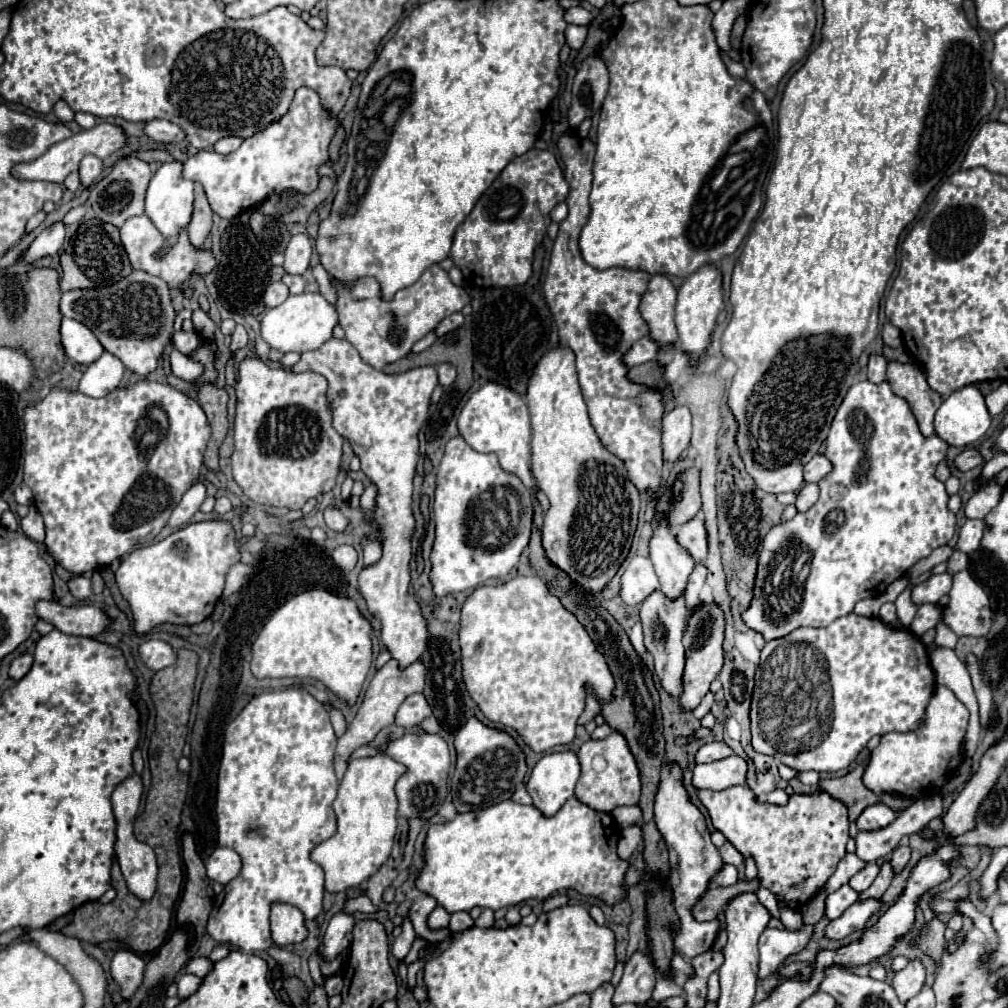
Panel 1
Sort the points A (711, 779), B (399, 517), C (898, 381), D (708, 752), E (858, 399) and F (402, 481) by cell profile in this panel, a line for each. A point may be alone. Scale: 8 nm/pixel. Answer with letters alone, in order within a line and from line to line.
A
B F
C
D
E

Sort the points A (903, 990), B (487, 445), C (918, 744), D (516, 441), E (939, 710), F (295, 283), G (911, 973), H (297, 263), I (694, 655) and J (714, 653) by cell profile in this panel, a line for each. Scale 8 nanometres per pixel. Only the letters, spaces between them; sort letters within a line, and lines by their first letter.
A G
B D
C E
F
H
I J

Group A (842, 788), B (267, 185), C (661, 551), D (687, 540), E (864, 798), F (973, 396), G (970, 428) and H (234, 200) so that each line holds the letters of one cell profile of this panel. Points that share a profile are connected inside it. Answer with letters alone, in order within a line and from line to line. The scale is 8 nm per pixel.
A E
B H
C
D
F G

